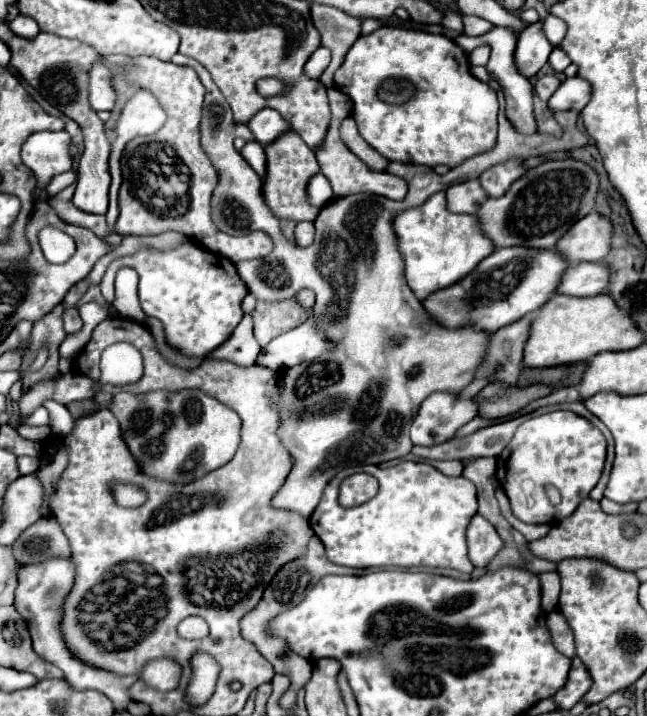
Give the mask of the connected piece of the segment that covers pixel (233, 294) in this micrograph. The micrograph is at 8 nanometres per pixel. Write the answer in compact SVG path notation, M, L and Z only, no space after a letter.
M184 243L176 249L170 251L154 251L154 249L140 249L138 253L130 255L130 257L122 257L116 259L106 275L102 277L102 295L108 303L114 301L114 279L116 273L122 267L132 267L138 273L138 297L140 297L140 305L144 309L144 313L148 317L156 317L164 323L166 329L166 337L170 341L170 345L178 351L182 351L188 357L208 357L208 353L212 349L216 349L218 345L222 345L226 341L226 337L232 335L232 331L236 329L236 325L242 321L242 299L248 293L244 281L238 277L236 267L226 261L224 257L212 253L212 251L204 251L202 247L194 245L194 243Z

